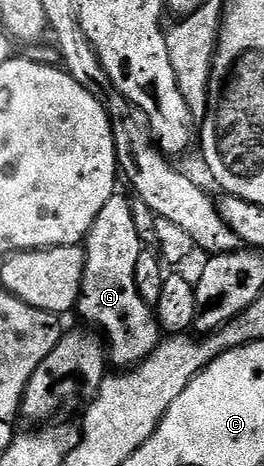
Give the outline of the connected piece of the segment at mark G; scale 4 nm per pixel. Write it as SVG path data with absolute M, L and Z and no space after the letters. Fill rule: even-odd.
M117 194L106 202L98 214L86 241L84 278L80 301L75 306L75 311L80 312L81 318L88 323L85 325L102 334L106 341L107 359L111 363L113 360L120 370L141 364L162 339L162 329L153 307L141 297L134 282L134 269L144 248L134 228L132 203L123 194Z

